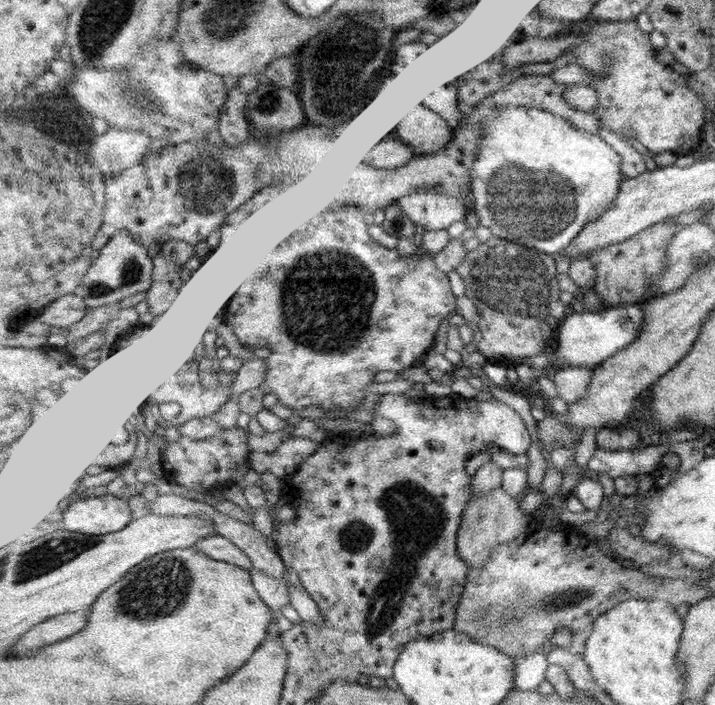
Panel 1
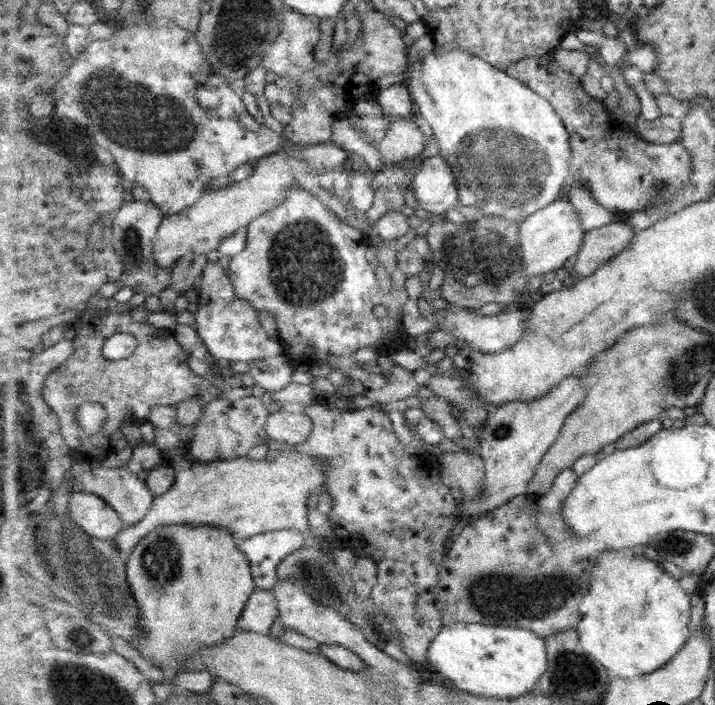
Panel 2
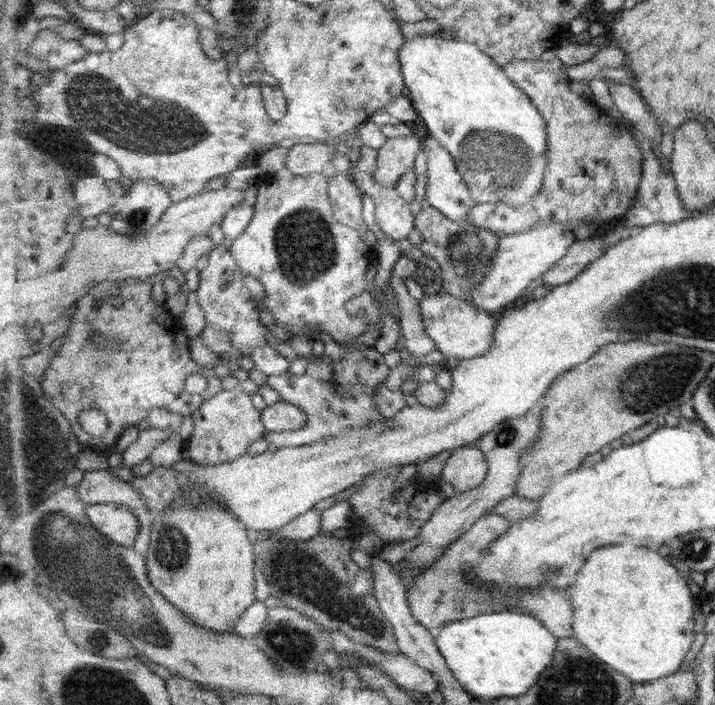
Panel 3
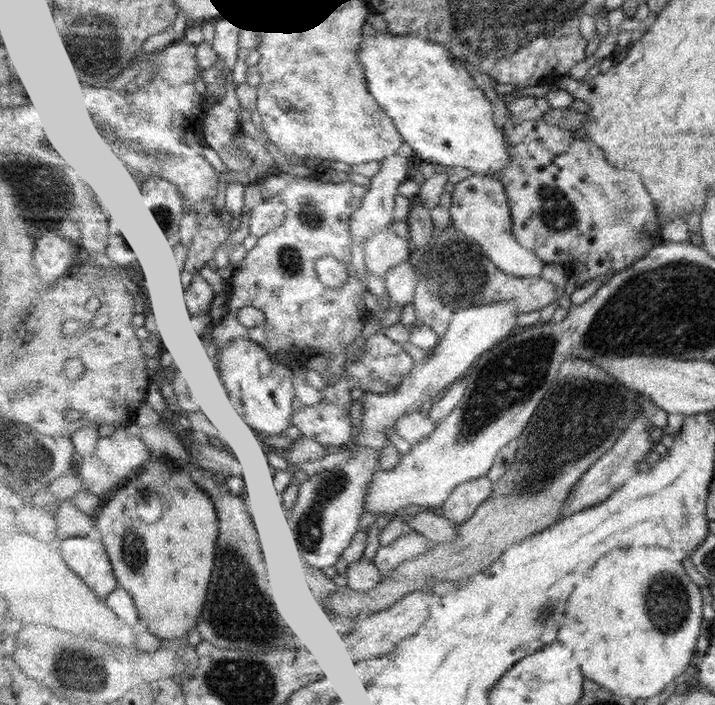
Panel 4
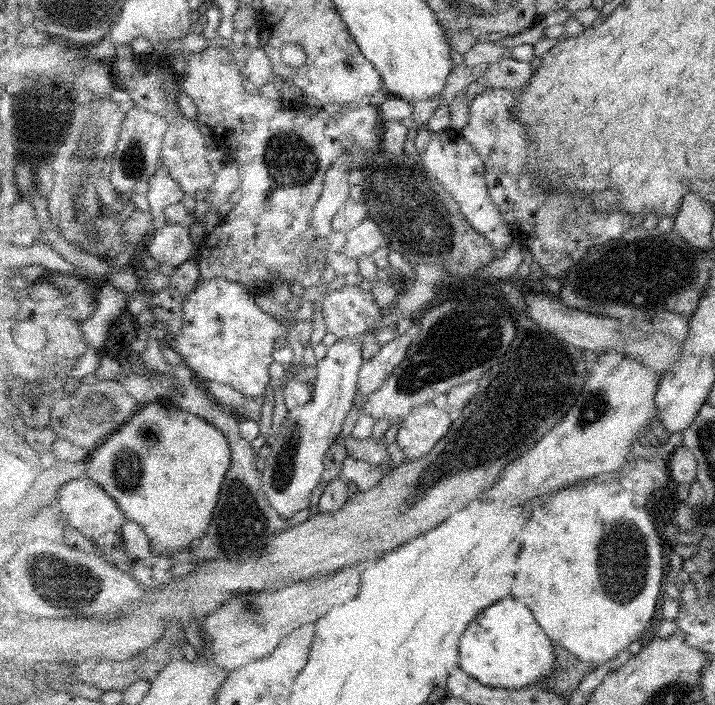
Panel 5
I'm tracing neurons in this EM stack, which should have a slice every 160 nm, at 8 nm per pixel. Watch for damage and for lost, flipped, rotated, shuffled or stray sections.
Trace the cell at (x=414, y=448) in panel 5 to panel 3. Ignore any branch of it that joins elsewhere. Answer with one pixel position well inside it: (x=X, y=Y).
(x=466, y=469)

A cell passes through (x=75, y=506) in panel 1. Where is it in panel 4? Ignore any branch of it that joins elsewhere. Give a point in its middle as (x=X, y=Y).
(x=93, y=562)

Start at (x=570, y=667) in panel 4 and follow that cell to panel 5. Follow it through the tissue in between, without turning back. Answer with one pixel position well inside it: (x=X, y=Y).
(x=506, y=649)

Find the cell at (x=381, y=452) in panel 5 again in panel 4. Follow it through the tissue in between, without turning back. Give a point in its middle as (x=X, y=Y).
(x=437, y=527)

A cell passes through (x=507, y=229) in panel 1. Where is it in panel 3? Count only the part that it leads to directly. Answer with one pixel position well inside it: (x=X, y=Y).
(x=500, y=142)

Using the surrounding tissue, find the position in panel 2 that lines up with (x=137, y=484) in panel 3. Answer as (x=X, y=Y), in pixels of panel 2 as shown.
(x=131, y=480)

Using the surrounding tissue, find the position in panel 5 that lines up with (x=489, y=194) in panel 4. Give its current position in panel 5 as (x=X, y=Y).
(x=463, y=147)

